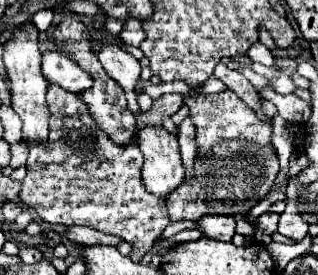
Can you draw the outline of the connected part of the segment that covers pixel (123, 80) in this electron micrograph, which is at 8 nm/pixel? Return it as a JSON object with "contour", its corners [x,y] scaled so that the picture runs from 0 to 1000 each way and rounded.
{"contour":[[[324,164],[318,193],[311,193],[311,222],[324,236],[324,251],[336,258],[343,280],[355,280],[393,331],[399,345],[399,389],[412,411],[437,411],[437,375],[431,375],[431,295],[437,295],[437,222],[406,200],[399,185],[374,178],[368,164]]]}

